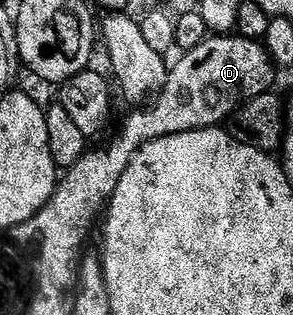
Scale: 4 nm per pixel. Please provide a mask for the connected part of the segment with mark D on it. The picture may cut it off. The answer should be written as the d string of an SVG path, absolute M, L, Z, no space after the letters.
M208 36L196 48L188 53L181 53L180 59L168 71L168 78L164 82L159 94L155 95L151 103L152 110L148 108L136 108L132 115L124 122L120 135L109 146L101 150L89 149L59 179L56 191L50 201L36 213L36 220L31 225L24 226L20 230L20 238L36 238L40 242L40 254L44 254L44 290L52 294L52 290L62 290L69 293L77 285L78 267L85 253L84 245L92 234L92 225L101 221L106 207L111 203L114 192L131 164L132 157L140 147L147 142L153 142L166 136L174 136L182 132L194 132L195 130L210 130L227 123L232 115L240 107L245 106L250 100L254 100L259 94L269 93L272 86L272 70L274 63L268 54L268 49L263 41L252 38L232 38L233 36Z

